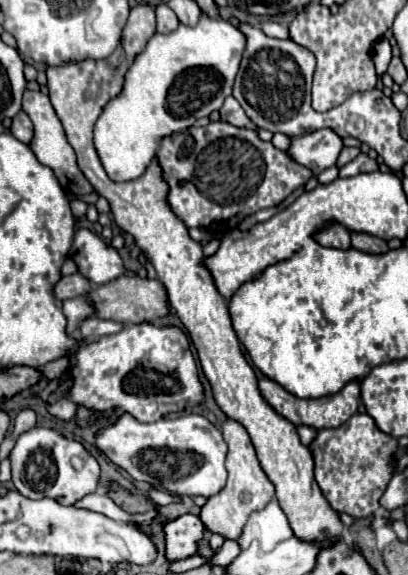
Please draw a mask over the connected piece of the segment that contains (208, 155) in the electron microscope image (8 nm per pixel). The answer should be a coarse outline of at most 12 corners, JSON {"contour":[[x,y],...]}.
{"contour":[[227,122],[163,140],[167,204],[229,232],[313,176]]}

